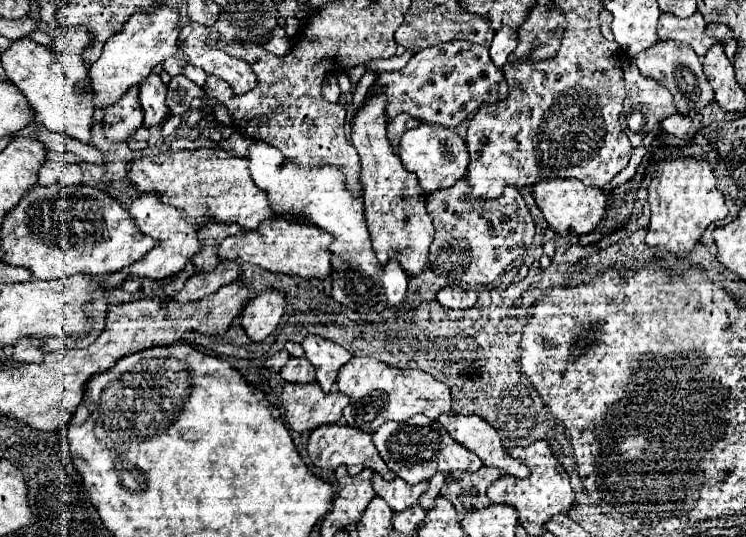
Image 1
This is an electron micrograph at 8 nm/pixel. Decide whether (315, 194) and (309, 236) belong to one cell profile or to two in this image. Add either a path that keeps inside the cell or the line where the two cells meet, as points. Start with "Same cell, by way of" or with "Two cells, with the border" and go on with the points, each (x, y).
Two cells, with the border (292, 221), (303, 222), (304, 224), (315, 226), (316, 228), (320, 229), (320, 232), (328, 233), (329, 236)

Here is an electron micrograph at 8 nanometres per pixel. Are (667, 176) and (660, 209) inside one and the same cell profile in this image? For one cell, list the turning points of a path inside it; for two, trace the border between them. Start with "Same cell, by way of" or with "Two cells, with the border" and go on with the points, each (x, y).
Same cell, by way of (661, 209)

